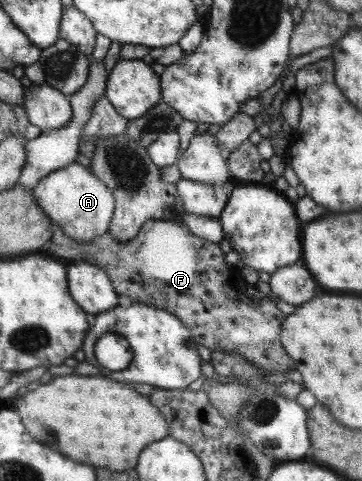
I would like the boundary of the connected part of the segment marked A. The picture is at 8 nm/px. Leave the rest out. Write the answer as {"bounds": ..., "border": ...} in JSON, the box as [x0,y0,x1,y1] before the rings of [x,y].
{"bounds":[31,162,114,241],"border":[[[76,162],[69,163],[59,170],[48,172],[31,191],[45,216],[74,241],[95,240],[107,232],[114,211],[114,198],[111,190],[89,168]]]}

